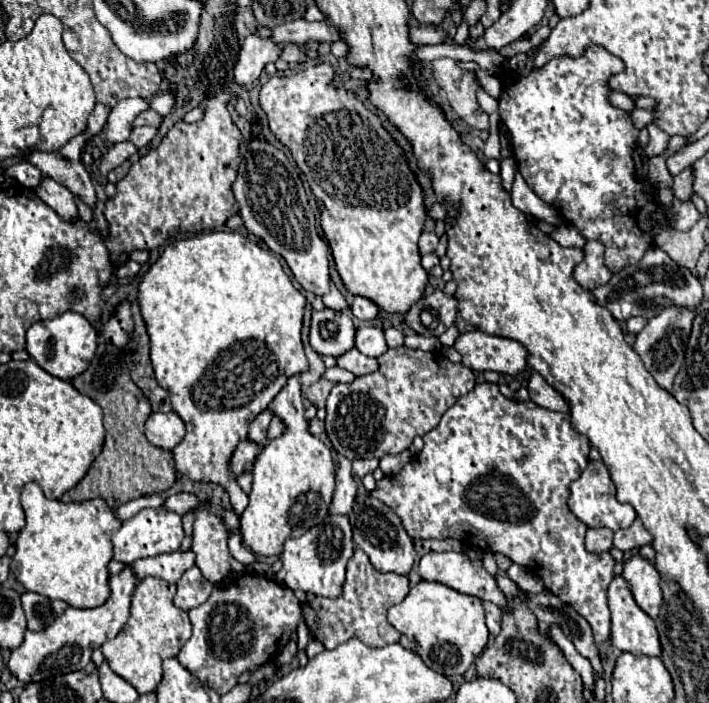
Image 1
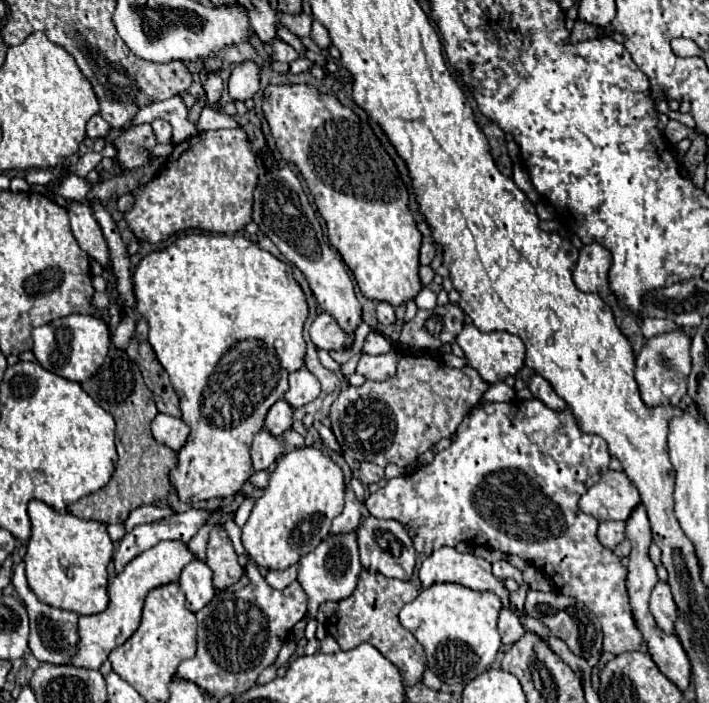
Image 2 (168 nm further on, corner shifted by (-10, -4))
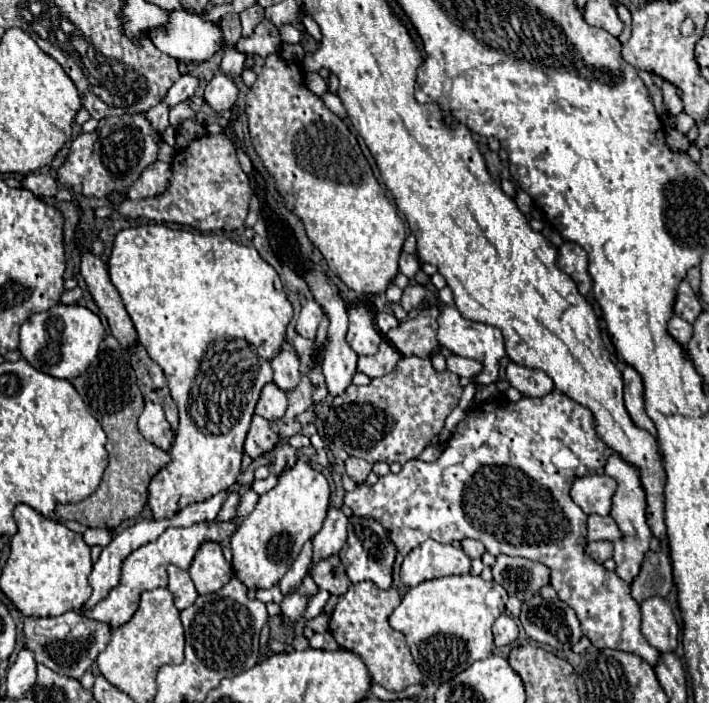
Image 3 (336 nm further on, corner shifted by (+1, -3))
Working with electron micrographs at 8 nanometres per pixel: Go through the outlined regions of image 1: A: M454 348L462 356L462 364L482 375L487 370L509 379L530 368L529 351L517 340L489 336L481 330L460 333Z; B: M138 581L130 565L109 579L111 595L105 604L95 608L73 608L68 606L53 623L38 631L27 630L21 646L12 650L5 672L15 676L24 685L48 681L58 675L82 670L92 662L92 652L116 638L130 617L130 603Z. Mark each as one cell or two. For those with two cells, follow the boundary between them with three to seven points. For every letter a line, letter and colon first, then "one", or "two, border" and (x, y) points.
A: one
B: one

